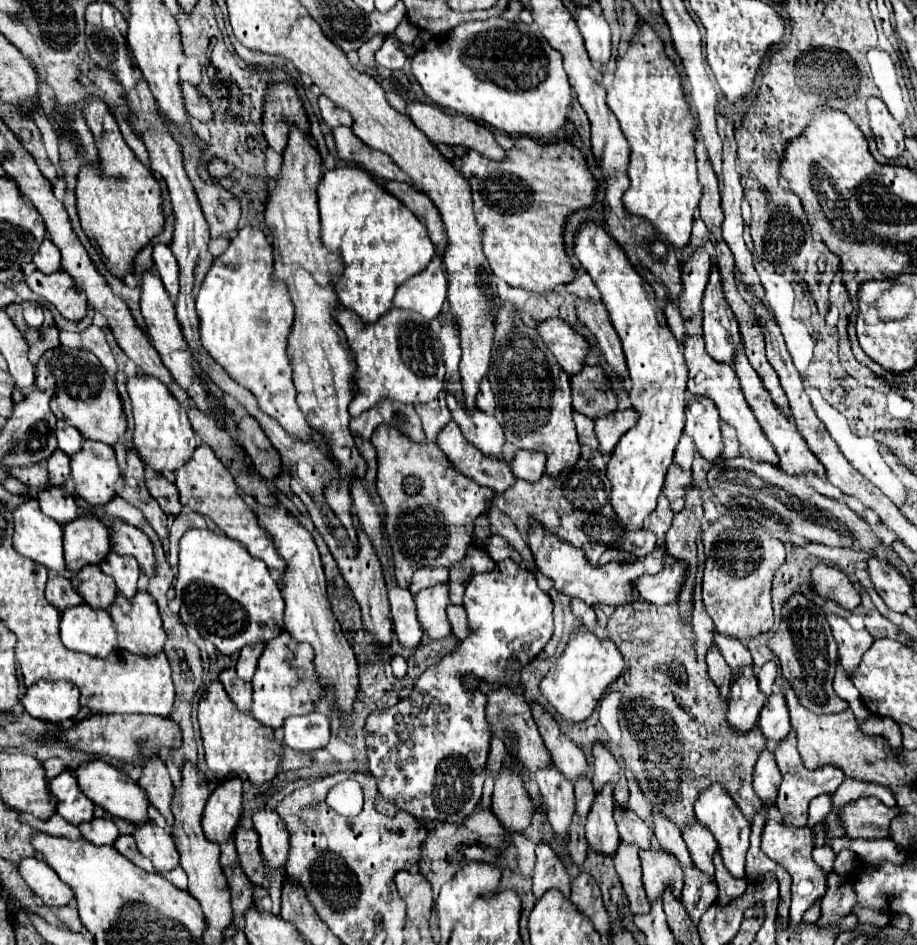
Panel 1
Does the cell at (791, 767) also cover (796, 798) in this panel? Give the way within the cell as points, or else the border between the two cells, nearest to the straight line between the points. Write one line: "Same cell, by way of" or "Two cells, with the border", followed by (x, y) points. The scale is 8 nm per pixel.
Same cell, by way of (792, 783)

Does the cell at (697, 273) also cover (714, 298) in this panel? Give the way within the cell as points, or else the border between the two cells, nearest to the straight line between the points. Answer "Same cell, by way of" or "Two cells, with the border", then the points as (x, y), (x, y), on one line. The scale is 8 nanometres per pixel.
Two cells, with the border (702, 314), (701, 302), (704, 296), (704, 291), (706, 290), (710, 278), (711, 268), (714, 265)

